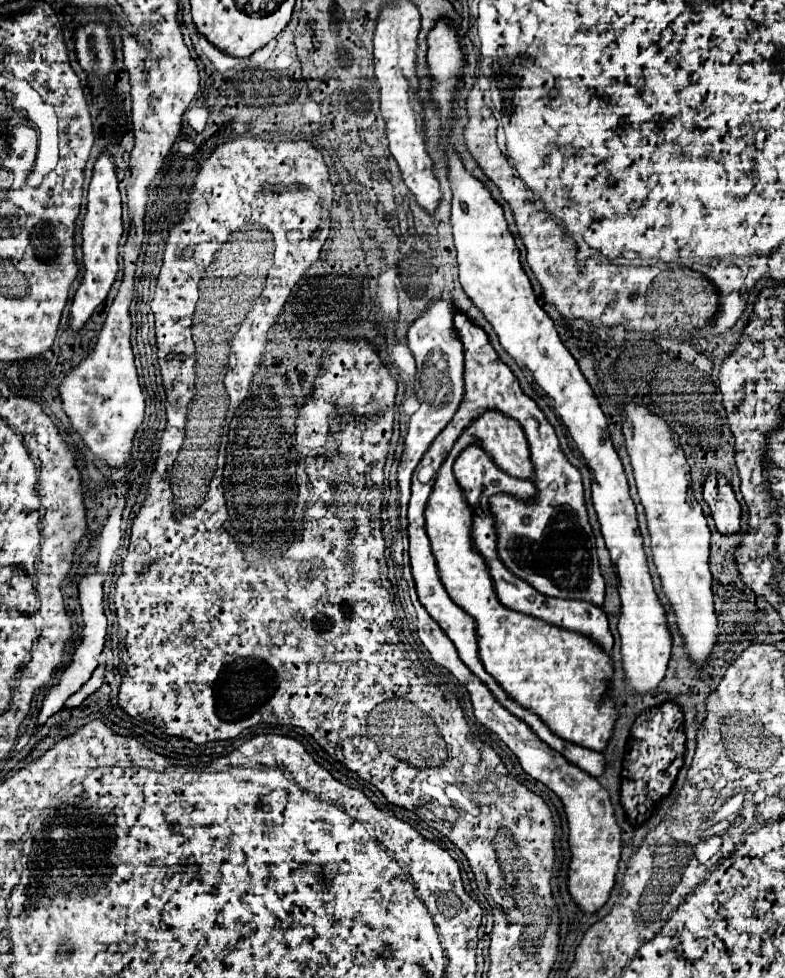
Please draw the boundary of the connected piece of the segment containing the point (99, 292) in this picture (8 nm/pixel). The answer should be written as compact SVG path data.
M100 155L94 165L94 175L88 189L88 207L82 221L82 263L84 263L84 279L74 295L72 303L72 331L84 327L94 309L106 299L118 271L118 241L122 237L122 205L118 179L114 171L114 163L110 155Z

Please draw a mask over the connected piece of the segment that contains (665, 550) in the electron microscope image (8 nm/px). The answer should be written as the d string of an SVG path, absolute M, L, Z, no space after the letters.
M626 401L622 405L622 433L634 471L638 497L646 511L654 565L660 573L662 589L674 607L686 653L690 655L692 663L702 665L718 639L718 623L714 613L714 595L710 589L712 575L708 569L710 529L706 525L702 507L690 489L692 481L686 455L678 443L678 435L668 427L668 423L648 411L642 403Z

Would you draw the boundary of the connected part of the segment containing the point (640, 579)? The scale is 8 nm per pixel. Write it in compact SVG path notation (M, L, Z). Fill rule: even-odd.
M450 159L450 183L452 183L452 227L454 227L454 243L458 249L458 267L460 267L460 285L464 289L464 293L468 295L468 299L482 311L482 315L488 319L488 323L494 327L500 345L510 353L510 357L518 363L518 367L522 367L524 377L528 379L530 385L540 387L548 397L552 397L554 401L550 401L550 407L554 409L554 413L558 415L558 419L564 425L566 437L568 437L568 445L572 447L572 451L578 451L584 457L586 467L590 469L590 473L594 475L592 481L592 501L594 501L594 509L598 515L598 523L602 529L602 537L606 541L606 547L610 551L612 557L612 565L618 571L618 593L620 593L620 601L622 601L622 609L620 609L620 621L618 621L618 631L622 637L622 659L624 659L624 673L626 673L626 683L632 691L644 695L648 691L654 691L658 687L658 683L664 679L666 673L666 665L672 653L672 633L668 629L668 621L666 621L666 611L664 605L660 603L654 585L652 585L652 577L648 571L648 563L646 563L646 553L642 547L642 535L638 531L638 519L636 519L636 507L632 503L630 497L630 487L622 469L622 461L618 457L618 453L612 447L612 439L608 433L608 423L606 417L598 405L598 399L594 395L594 391L590 389L588 381L584 379L576 359L570 355L570 351L562 345L558 331L552 323L552 319L548 317L548 313L538 305L536 295L532 291L530 279L528 275L522 271L520 265L520 251L514 243L512 233L508 231L502 207L492 199L490 191L470 173L466 173L462 161Z

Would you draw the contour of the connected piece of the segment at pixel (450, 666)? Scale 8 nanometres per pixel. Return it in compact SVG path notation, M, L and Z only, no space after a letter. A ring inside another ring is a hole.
M414 587L410 589L410 597L412 597L412 605L416 607L416 617L418 617L416 627L418 627L420 641L430 651L432 659L438 665L446 667L470 691L476 719L484 727L494 731L512 749L512 753L520 759L522 769L532 779L544 783L548 789L552 789L560 797L560 801L564 805L566 819L568 819L568 829L570 829L568 845L570 845L570 853L572 853L570 865L568 865L568 883L566 883L568 893L584 913L596 913L608 901L610 891L616 883L620 849L622 849L622 837L620 837L622 829L616 823L614 807L610 803L608 791L600 785L600 781L596 777L592 777L586 771L580 771L576 765L568 763L558 751L550 749L544 741L540 741L540 737L524 721L516 719L508 709L504 709L498 703L498 699L488 691L488 687L484 687L484 683L480 683L480 679L476 679L476 675L472 675L472 671L468 671L468 667L460 661L460 657L456 655L454 643L446 637L446 633L440 629L440 625L420 605Z

